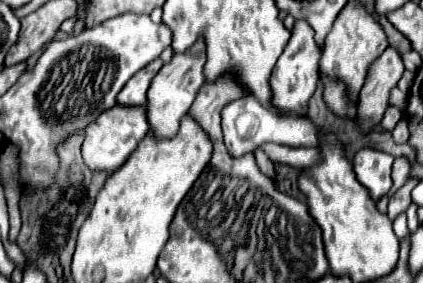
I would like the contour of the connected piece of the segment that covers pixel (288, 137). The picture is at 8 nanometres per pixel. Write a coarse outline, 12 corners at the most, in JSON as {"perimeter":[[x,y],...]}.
{"perimeter":[[254,96],[222,110],[234,158],[264,142],[320,146],[308,118],[284,118]]}

